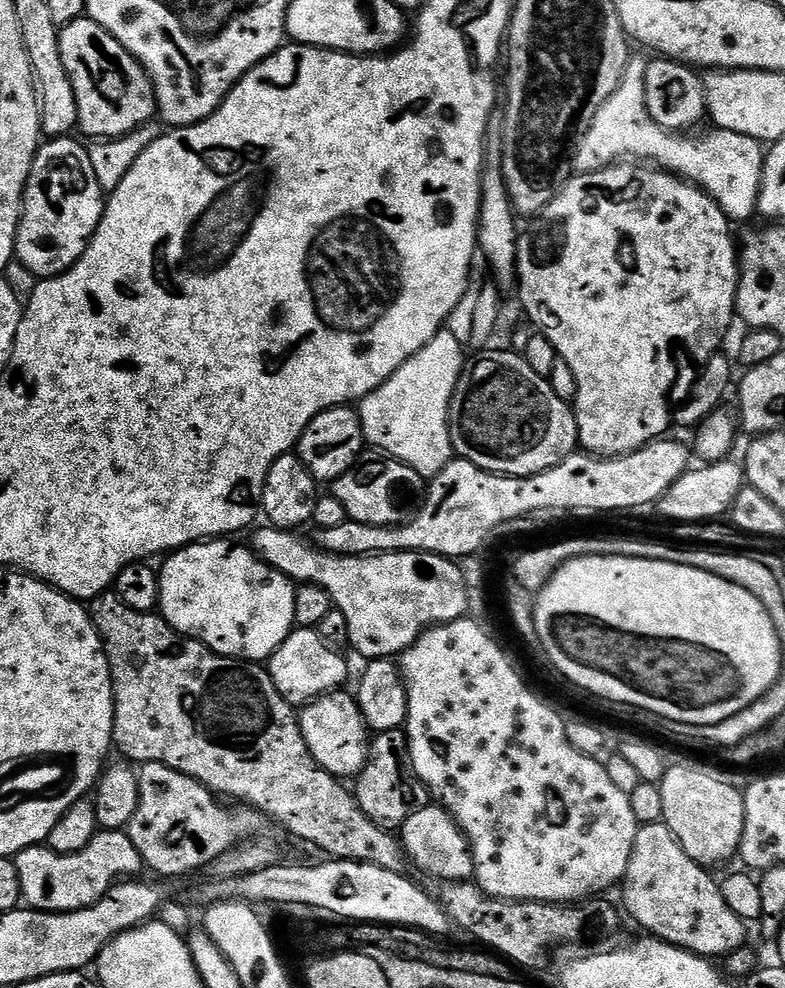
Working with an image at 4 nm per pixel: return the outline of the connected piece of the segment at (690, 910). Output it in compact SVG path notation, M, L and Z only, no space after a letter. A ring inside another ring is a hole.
M664 823L659 824L642 824L638 830L638 834L634 838L634 850L630 854L630 866L626 870L622 881L622 889L624 888L624 908L623 911L632 915L632 920L636 924L641 924L645 928L645 933L651 934L657 940L664 940L668 944L674 945L675 948L684 948L687 952L693 952L696 956L705 958L726 958L731 952L736 952L739 948L745 947L748 936L749 925L742 918L738 918L738 914L734 914L734 910L730 910L730 906L726 906L726 898L722 898L722 890L720 889L717 877L712 877L707 867L698 862L694 862L694 858L690 858L690 854L686 854L686 850L682 850L682 846L678 842L678 838L674 838L674 834Z

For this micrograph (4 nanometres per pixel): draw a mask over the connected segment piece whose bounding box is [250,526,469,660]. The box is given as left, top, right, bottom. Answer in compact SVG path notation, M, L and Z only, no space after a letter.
M263 527L251 533L252 551L297 585L313 584L326 590L335 611L340 612L346 618L346 626L350 626L348 644L356 647L364 658L399 657L428 629L463 619L469 613L463 569L451 557L432 552L336 556L315 543L307 544L295 531Z

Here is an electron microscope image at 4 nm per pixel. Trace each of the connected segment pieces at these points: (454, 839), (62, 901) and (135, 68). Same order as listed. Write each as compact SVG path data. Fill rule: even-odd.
M430 802L418 814L410 814L398 829L398 839L409 865L413 864L424 876L435 882L462 884L474 877L472 846L464 837L464 831L454 822L454 818L439 804Z
M100 830L90 846L78 854L58 854L47 846L33 846L17 852L14 859L23 903L33 910L66 912L91 908L103 900L121 878L135 877L141 871L136 864L139 857L127 831Z
M81 18L63 25L60 28L60 49L66 74L70 74L70 86L74 86L74 102L78 102L79 131L93 136L93 141L108 141L126 136L157 115L156 91L152 89L152 79L144 73L143 66L132 57L130 50L126 50L126 46L122 46L114 34L102 30L98 22Z

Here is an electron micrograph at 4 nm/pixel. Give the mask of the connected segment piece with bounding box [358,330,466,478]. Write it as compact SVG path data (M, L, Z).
M441 330L437 336L430 338L414 358L402 362L394 374L378 390L359 401L358 411L365 441L376 448L381 448L381 453L387 454L391 459L401 460L406 466L410 466L416 473L425 478L436 476L445 466L454 459L452 439L448 429L448 411L452 405L452 395L458 386L460 376L466 367L464 360L465 345L454 338L447 330Z

